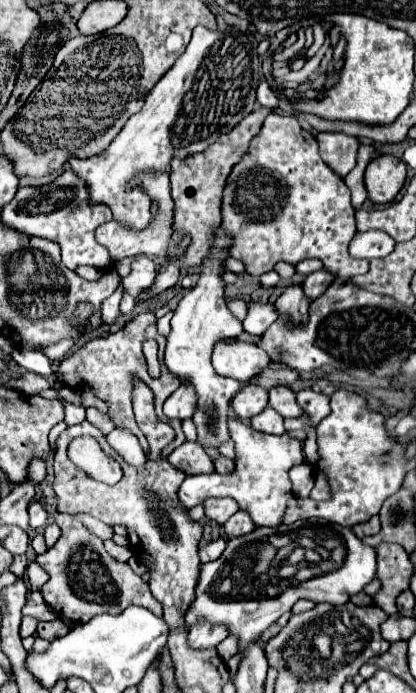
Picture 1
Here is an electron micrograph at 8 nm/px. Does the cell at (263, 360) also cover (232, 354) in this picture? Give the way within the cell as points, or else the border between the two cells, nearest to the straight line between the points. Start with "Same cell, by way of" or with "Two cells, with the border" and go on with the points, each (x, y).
Same cell, by way of (247, 354)

